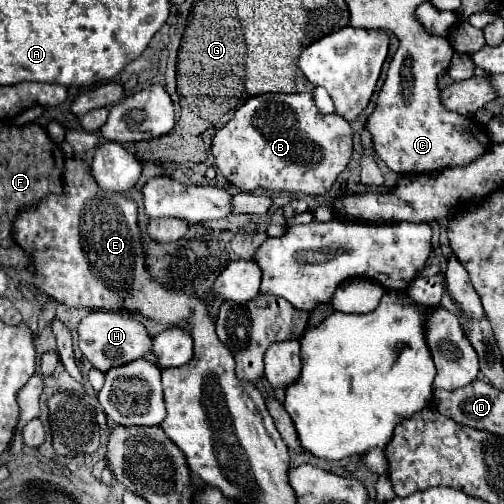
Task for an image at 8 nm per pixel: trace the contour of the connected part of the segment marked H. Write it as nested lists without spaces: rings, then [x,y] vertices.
[[[92,312],[80,320],[78,334],[84,358],[88,358],[90,364],[100,372],[114,366],[124,366],[126,362],[134,362],[134,358],[144,358],[152,352],[152,336],[148,334],[146,326],[122,312]]]

